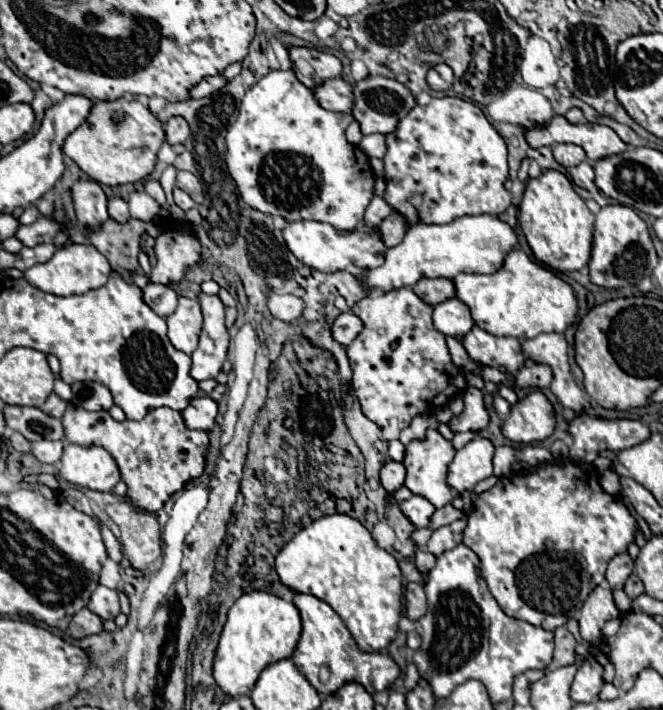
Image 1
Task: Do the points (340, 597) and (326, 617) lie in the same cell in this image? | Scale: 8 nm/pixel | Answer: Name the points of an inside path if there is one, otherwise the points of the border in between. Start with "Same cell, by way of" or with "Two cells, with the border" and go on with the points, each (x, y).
Two cells, with the border (294, 594), (304, 593), (313, 595), (313, 597), (325, 601), (343, 619), (353, 639), (357, 642), (359, 649), (369, 652)

